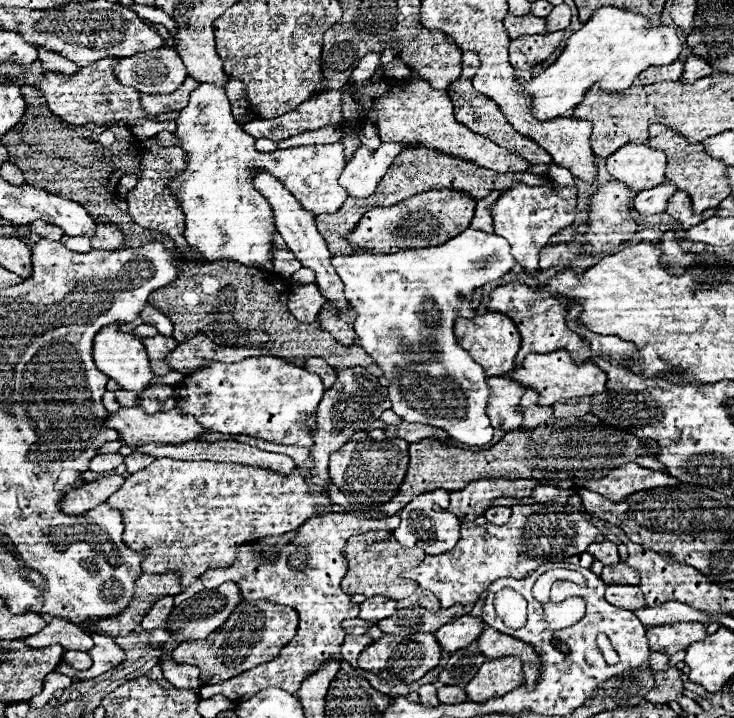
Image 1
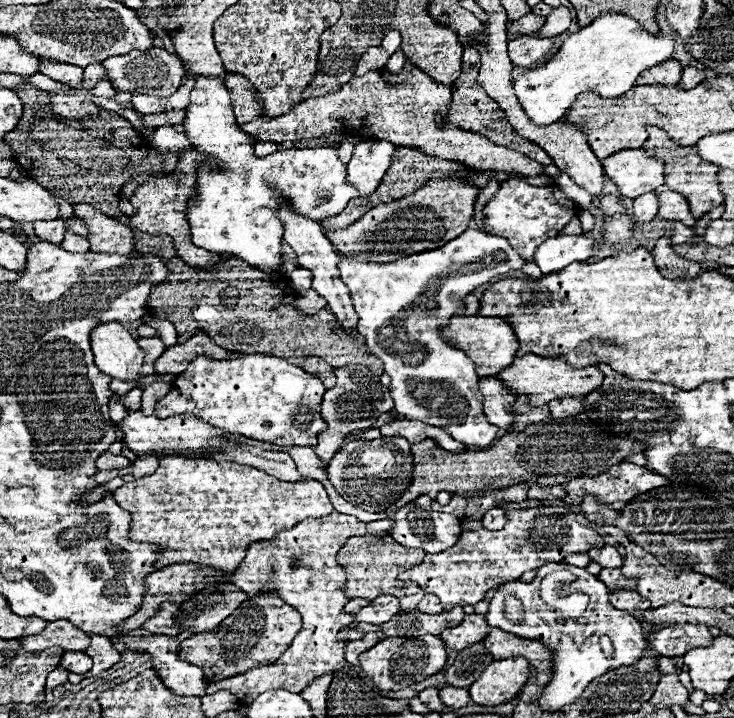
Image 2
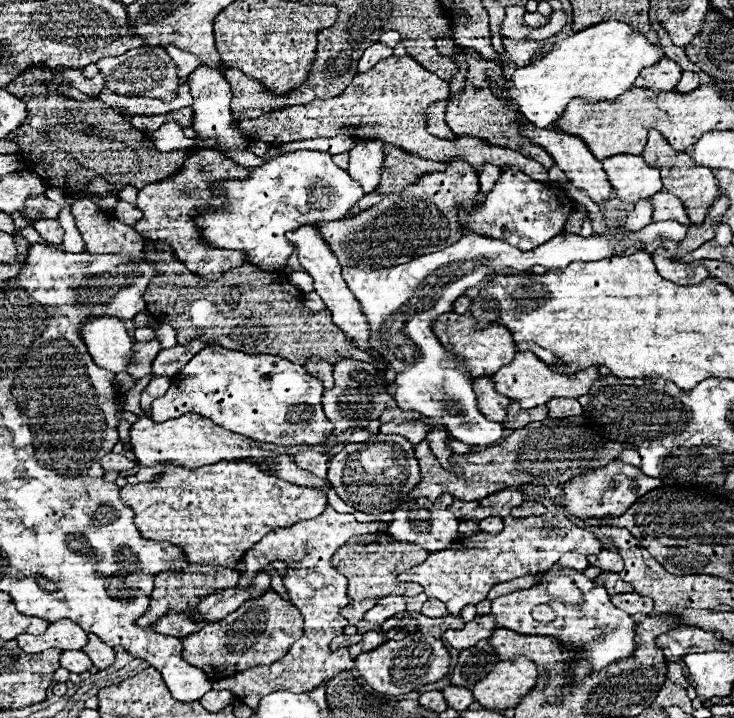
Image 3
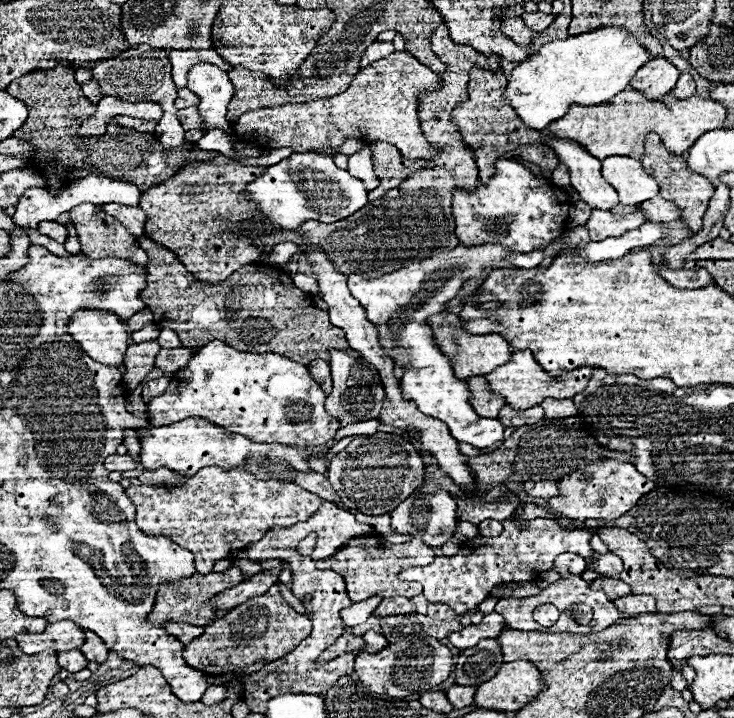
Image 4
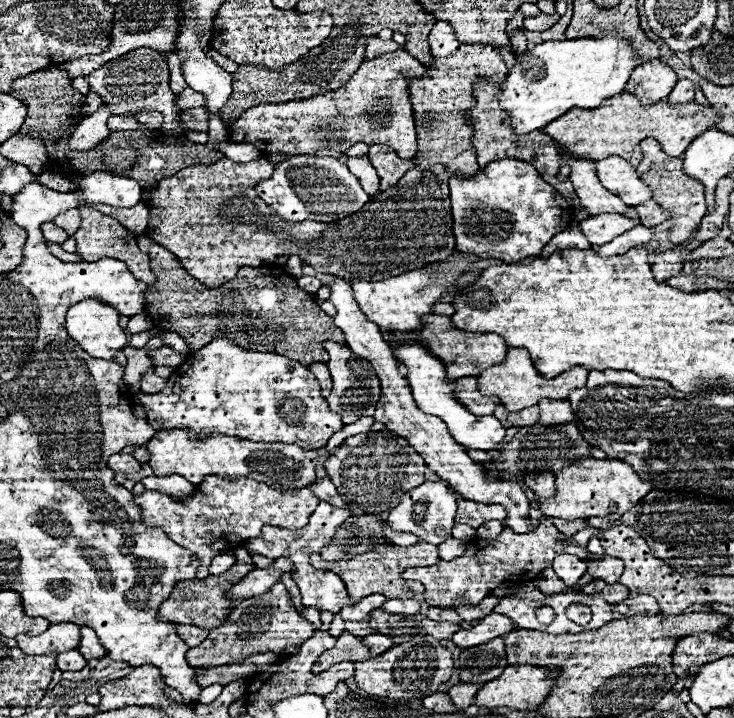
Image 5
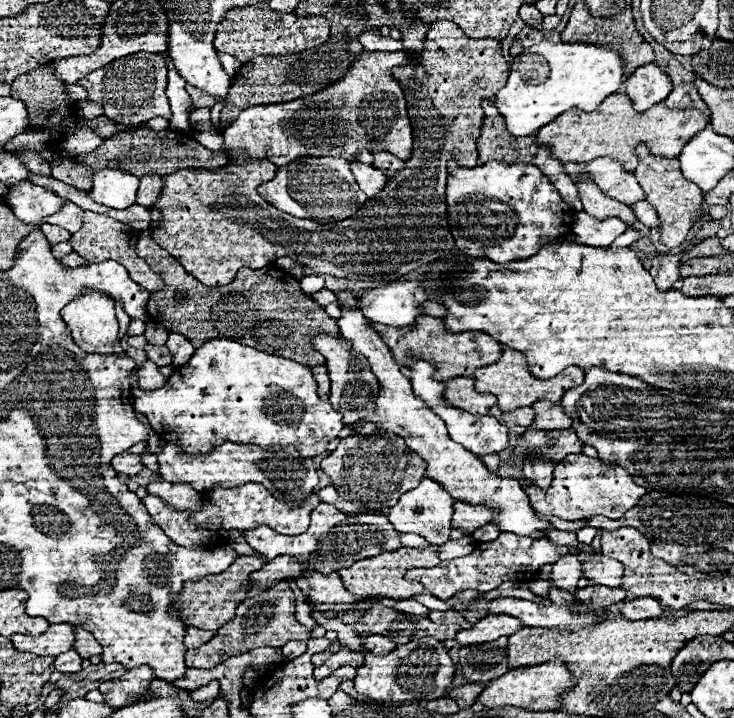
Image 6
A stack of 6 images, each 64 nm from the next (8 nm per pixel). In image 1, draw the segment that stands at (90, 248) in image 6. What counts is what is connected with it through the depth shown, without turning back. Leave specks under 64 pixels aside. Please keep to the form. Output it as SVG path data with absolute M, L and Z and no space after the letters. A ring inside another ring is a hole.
M96 222L96 234L90 238L94 250L122 250L124 232L116 228L112 222Z

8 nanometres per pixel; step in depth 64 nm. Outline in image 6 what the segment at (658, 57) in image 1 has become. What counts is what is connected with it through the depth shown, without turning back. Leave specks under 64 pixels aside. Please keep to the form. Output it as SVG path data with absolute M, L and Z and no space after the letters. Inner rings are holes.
M540 42L514 58L508 82L498 90L494 104L504 116L506 128L512 136L532 136L556 116L572 108L584 112L596 110L604 98L620 92L624 80L622 58L606 46ZM544 60L548 62L550 70L544 70Z

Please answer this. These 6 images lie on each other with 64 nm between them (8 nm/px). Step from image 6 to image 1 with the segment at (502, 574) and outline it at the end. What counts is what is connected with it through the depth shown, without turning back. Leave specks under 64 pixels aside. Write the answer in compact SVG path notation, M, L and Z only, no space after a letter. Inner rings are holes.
M558 502L514 506L512 516L504 526L474 526L472 522L464 522L456 548L438 556L426 554L420 566L400 576L410 578L418 582L420 588L434 592L442 608L450 608L454 604L474 604L494 580L524 578L546 562L564 562L574 554L586 552L590 544L602 540L604 536L598 528L584 520L582 512L574 506Z

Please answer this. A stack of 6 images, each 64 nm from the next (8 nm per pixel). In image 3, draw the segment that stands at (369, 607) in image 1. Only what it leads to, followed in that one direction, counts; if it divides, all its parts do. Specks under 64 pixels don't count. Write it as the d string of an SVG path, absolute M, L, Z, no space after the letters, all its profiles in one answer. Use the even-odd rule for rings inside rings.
M386 596L386 598L380 598L378 604L366 614L364 620L368 622L378 622L382 624L386 618L392 618L400 612L406 612L406 602L402 596Z

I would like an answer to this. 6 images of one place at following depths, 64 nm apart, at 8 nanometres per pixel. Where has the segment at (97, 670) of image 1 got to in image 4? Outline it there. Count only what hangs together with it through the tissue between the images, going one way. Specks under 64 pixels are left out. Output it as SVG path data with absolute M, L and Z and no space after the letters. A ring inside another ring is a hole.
M84 630L84 634L86 634L86 642L80 646L82 654L86 654L90 662L98 662L98 664L106 662L110 650L104 646L104 642L92 630Z

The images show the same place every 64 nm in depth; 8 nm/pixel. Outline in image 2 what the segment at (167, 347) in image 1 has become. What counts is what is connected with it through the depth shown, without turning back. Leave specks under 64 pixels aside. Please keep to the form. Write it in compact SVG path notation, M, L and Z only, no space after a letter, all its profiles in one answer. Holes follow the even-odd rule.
M158 336L138 338L138 346L142 346L142 350L144 350L144 366L152 366L156 362L156 358L160 358L162 352L166 350L166 346L162 344L162 340Z

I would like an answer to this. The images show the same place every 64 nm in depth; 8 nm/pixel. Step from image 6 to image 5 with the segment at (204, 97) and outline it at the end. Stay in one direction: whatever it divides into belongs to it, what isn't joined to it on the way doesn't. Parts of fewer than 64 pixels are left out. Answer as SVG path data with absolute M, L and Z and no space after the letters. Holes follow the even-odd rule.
M186 88L178 98L178 106L182 110L186 110L186 108L202 108L204 106L204 96L200 92L194 92L192 88Z

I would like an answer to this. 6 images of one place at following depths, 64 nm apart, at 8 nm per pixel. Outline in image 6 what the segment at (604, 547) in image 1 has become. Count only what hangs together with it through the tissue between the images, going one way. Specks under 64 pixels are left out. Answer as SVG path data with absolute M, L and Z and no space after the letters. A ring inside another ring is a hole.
M336 292L336 296L338 296L338 300L342 300L346 304L342 308L342 318L338 320L340 334L344 338L352 340L354 350L358 350L360 354L364 354L368 358L368 364L380 382L374 410L370 416L362 418L362 420L374 422L378 428L402 436L406 440L406 446L410 450L414 450L422 460L426 460L426 464L428 464L426 474L434 482L438 482L446 492L450 492L456 502L466 502L472 506L488 506L490 510L496 510L492 522L498 526L500 532L512 532L512 534L528 536L528 538L548 536L554 544L578 548L578 550L582 550L582 558L578 558L578 560L582 564L584 578L588 578L590 582L602 582L602 586L622 586L624 566L620 562L606 558L602 554L594 554L592 548L588 548L584 544L580 546L580 542L576 540L576 536L572 532L556 530L548 520L544 520L542 516L538 516L532 510L528 496L522 490L522 486L518 484L518 480L496 476L494 472L490 472L486 468L486 464L482 460L474 458L466 448L462 448L448 436L448 430L446 430L442 418L438 414L434 414L428 406L424 406L424 402L412 392L410 380L400 374L400 366L394 362L390 348L368 326L368 320L362 316L362 312L358 308L354 308L356 298L350 292Z

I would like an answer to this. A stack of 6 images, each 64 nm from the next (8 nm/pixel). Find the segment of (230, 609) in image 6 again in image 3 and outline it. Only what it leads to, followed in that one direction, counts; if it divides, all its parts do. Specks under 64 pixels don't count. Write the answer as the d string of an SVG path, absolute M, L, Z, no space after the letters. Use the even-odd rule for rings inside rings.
M188 566L188 570L182 572L162 572L156 574L154 580L154 592L150 596L150 610L146 610L144 616L140 616L140 620L136 622L138 626L150 626L152 622L158 622L164 614L168 614L168 610L180 612L192 620L198 618L196 614L196 606L210 594L216 594L218 590L224 588L234 588L238 586L238 570L232 568L202 568L202 566Z

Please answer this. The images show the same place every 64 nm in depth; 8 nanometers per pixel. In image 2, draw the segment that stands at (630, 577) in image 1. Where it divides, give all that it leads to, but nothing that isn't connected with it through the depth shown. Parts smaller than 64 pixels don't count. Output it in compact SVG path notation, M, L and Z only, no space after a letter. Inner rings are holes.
M602 568L602 572L598 574L598 580L604 582L608 590L634 590L636 588L636 580L624 578L618 568Z

